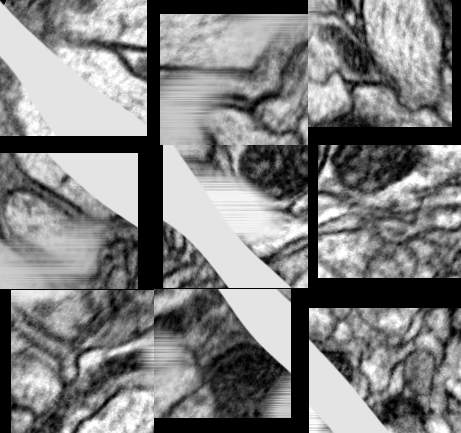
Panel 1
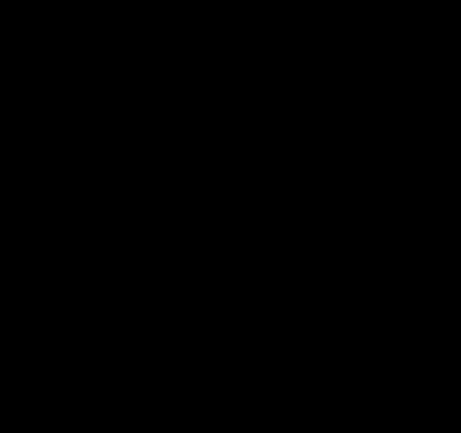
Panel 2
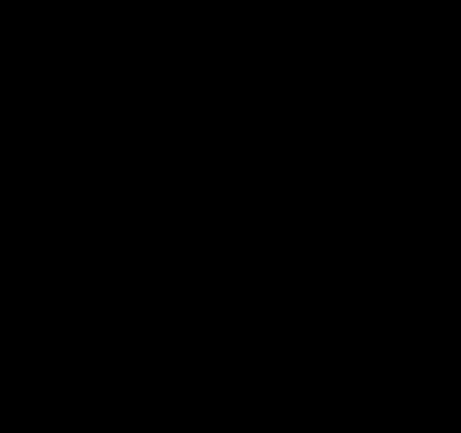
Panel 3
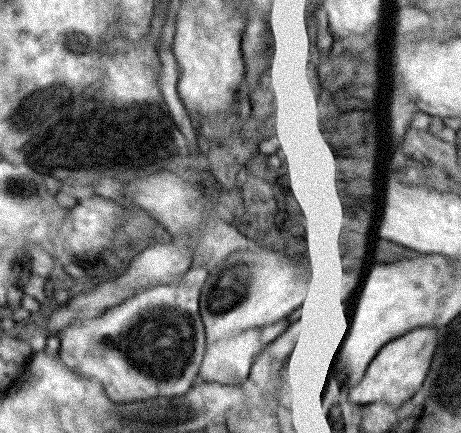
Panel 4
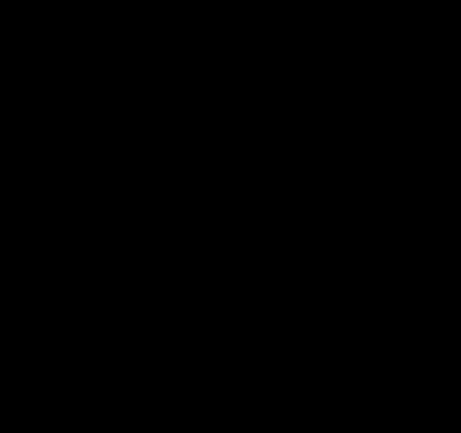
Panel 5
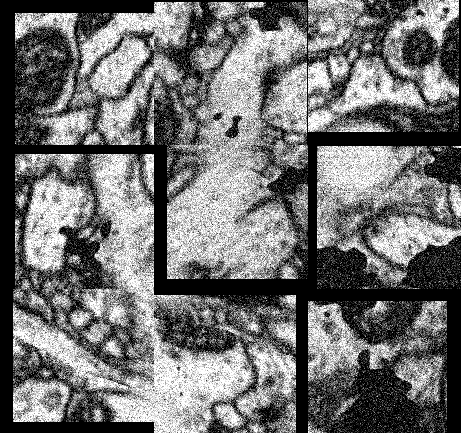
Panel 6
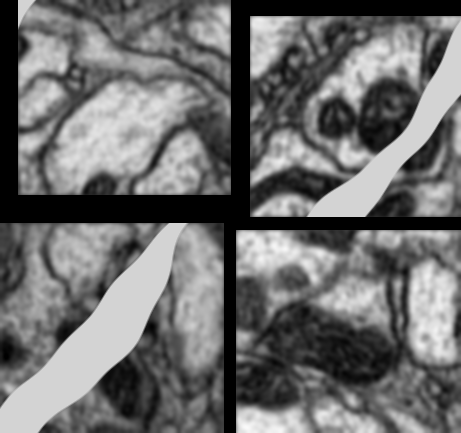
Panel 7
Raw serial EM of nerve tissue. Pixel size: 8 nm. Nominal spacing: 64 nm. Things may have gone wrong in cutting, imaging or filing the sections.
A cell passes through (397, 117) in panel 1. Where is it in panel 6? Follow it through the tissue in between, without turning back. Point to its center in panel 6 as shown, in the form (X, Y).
(22, 58)

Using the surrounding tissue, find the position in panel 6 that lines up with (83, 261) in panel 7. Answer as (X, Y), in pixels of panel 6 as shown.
(165, 26)

